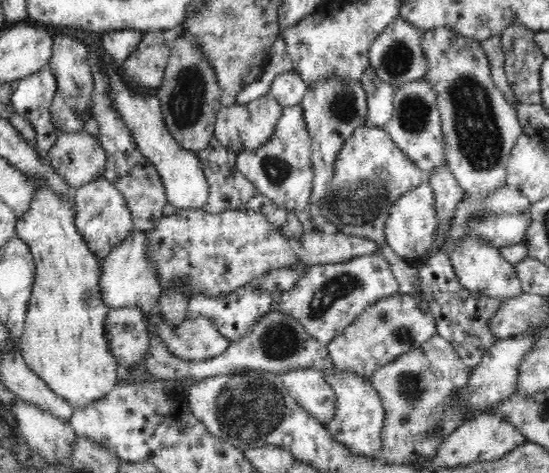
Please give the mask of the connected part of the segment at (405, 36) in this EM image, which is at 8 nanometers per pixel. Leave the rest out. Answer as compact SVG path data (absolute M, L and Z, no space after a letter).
M399 17L394 19L391 25L388 25L382 34L374 39L368 49L370 65L375 69L376 75L389 83L395 90L397 87L420 79L426 73L427 59L421 48L421 35L426 32L408 24L408 21Z

